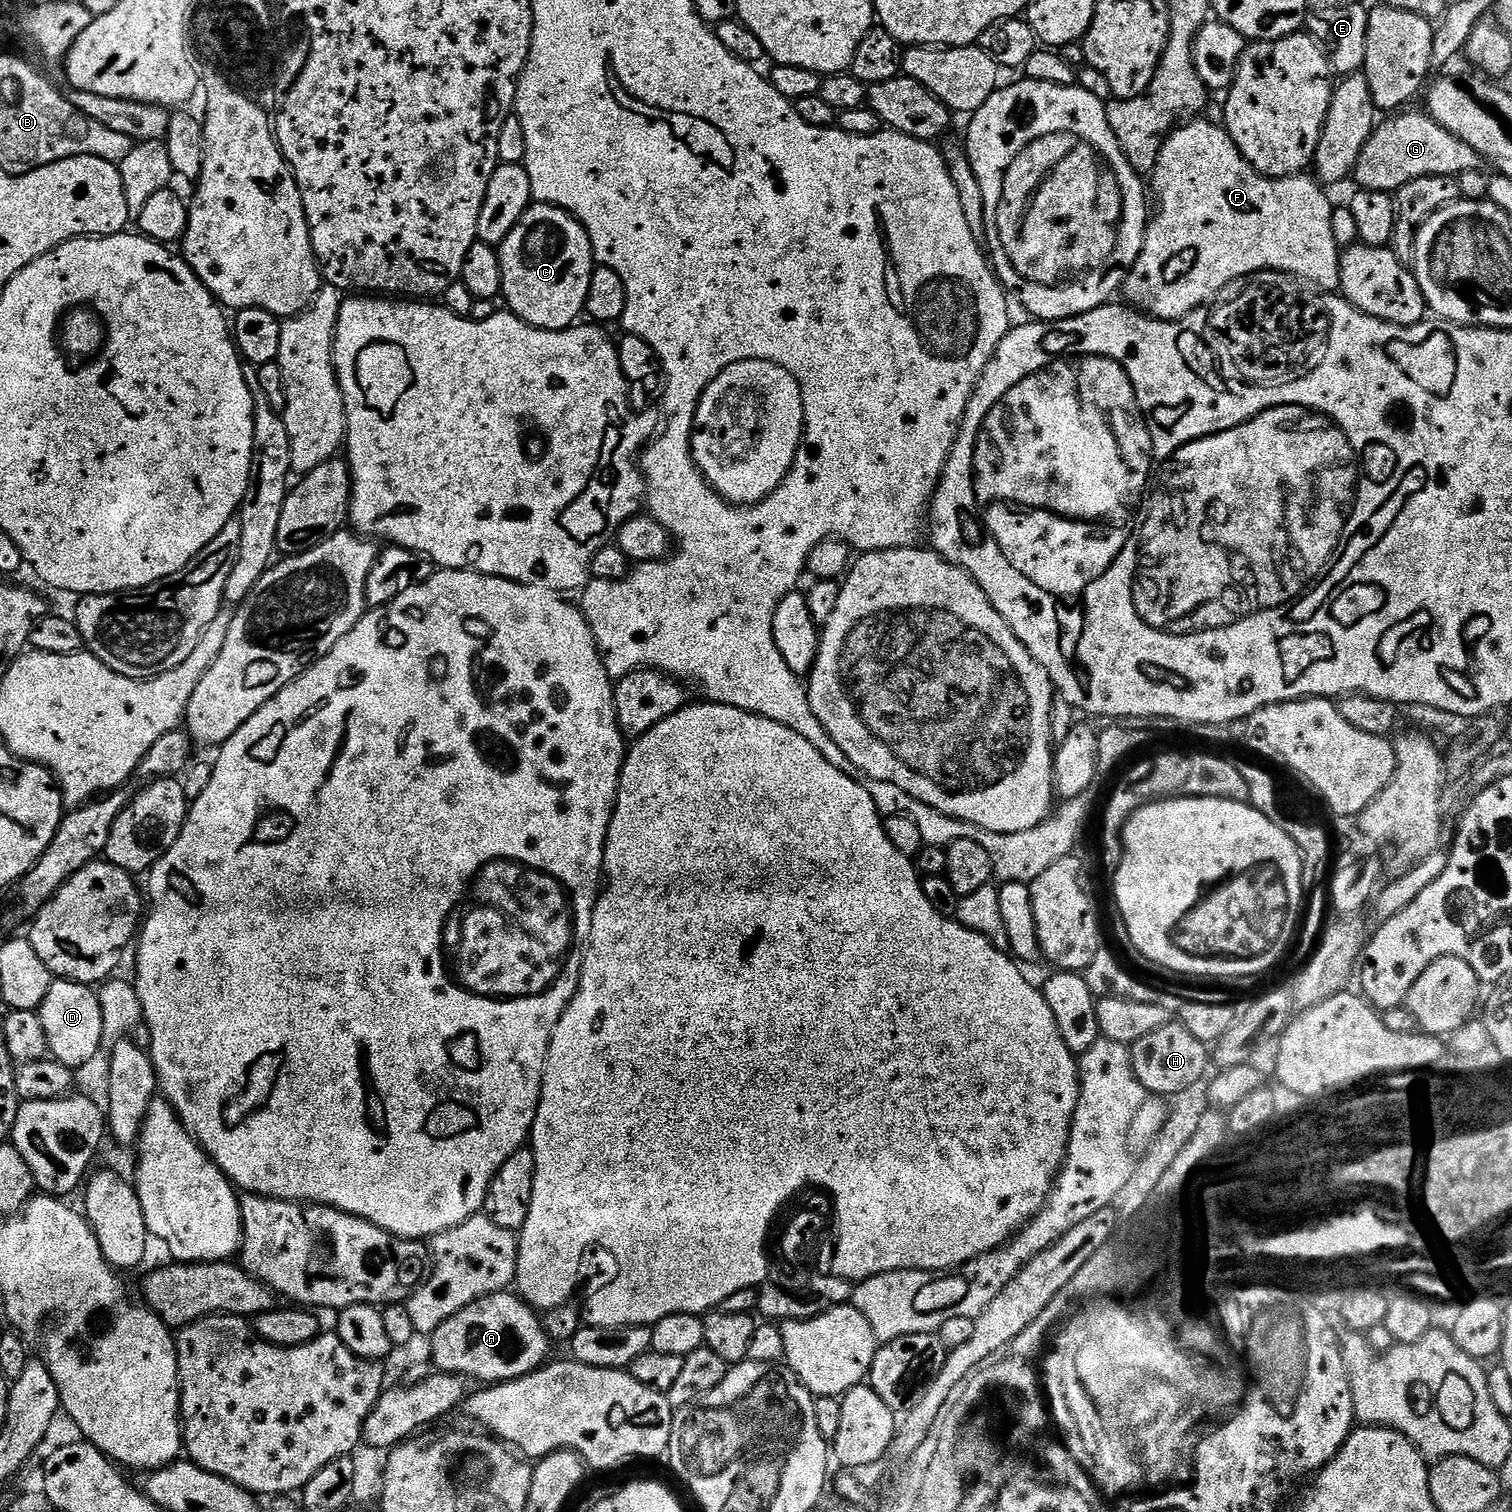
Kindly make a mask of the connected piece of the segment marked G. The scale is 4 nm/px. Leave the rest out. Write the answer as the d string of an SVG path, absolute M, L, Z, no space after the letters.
M1420 112L1396 114L1393 120L1379 125L1372 137L1366 142L1362 154L1356 163L1354 180L1365 192L1396 193L1406 182L1414 182L1414 178L1427 176L1463 177L1463 172L1472 172L1482 158L1469 144L1462 142L1460 136L1450 134L1431 116Z

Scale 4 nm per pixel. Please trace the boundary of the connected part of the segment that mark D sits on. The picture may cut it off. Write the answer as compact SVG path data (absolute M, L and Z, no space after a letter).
M53 979L38 1011L42 1018L42 1030L46 1030L51 1059L75 1070L105 1047L102 1009L95 987L73 980Z

